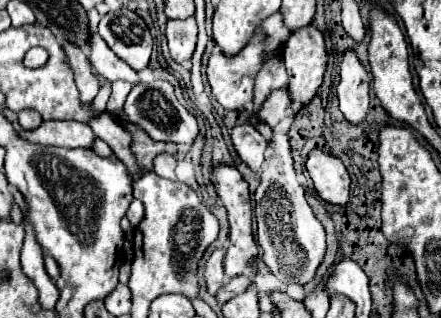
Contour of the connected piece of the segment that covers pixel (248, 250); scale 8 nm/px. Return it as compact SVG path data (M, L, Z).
M216 165L212 167L212 185L222 205L228 211L228 223L230 223L230 247L226 249L226 257L224 257L224 273L226 277L236 277L242 275L244 267L248 267L248 263L258 255L258 247L252 237L252 205L248 195L248 183L242 179L238 169L230 165Z

